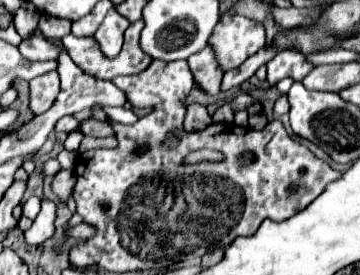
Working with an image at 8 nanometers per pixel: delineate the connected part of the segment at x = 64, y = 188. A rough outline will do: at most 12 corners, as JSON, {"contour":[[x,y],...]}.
{"contour":[[60,171],[54,177],[52,189],[66,201],[76,177],[72,171]]}

